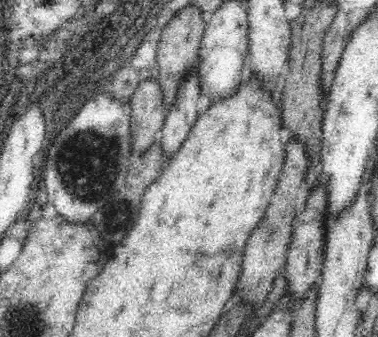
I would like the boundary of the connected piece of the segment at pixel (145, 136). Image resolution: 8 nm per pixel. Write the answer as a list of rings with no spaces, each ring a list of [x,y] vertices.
[[[158,76],[142,80],[128,102],[132,108],[132,153],[138,156],[155,144],[165,121],[165,103]]]

